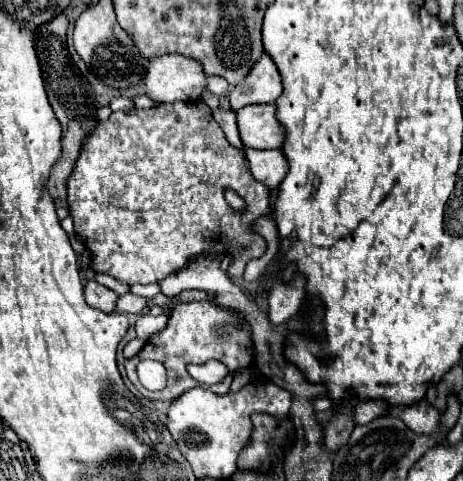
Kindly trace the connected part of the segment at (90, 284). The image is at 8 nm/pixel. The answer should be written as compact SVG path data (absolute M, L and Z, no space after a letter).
M87 280L85 284L85 300L89 306L101 310L101 312L113 312L115 308L115 300L117 300L117 294L101 284L97 284L95 280Z

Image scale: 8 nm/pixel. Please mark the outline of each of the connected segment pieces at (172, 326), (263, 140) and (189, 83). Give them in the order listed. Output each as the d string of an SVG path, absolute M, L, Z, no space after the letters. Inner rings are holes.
M189 302L189 304L177 304L171 310L167 326L161 332L157 332L155 336L151 336L137 356L125 360L125 370L127 370L127 378L133 382L133 386L145 398L149 398L149 400L169 400L171 402L179 394L199 386L199 382L193 380L187 374L185 366L187 364L205 364L207 360L219 360L229 368L227 378L223 382L219 382L217 386L207 386L207 390L211 390L215 394L227 394L233 372L237 368L247 368L253 362L253 344L251 344L251 336L249 336L249 326L235 312L219 310L217 306L211 306L209 302ZM145 358L159 360L167 368L167 386L159 392L149 392L147 388L143 388L137 374L135 374L137 362L145 360ZM177 376L179 376L179 382L177 382Z
M245 106L237 110L239 136L245 148L271 150L283 142L283 130L275 122L275 106Z
M179 54L151 58L143 82L147 96L155 102L197 102L205 90L205 74L199 62Z

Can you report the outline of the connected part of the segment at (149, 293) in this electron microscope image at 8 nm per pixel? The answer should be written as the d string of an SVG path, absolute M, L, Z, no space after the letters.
M154 282L153 284L147 284L147 286L131 286L131 290L129 290L131 294L137 294L137 296L147 296L147 298L153 298L158 293L161 292L160 286L158 282Z

